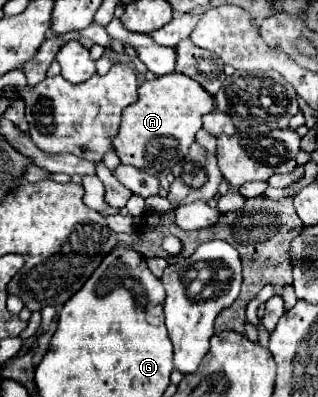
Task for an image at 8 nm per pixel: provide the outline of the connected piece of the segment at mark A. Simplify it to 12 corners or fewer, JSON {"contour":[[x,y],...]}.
{"contour":[[167,73],[139,87],[115,151],[123,165],[169,171],[215,99]]}

